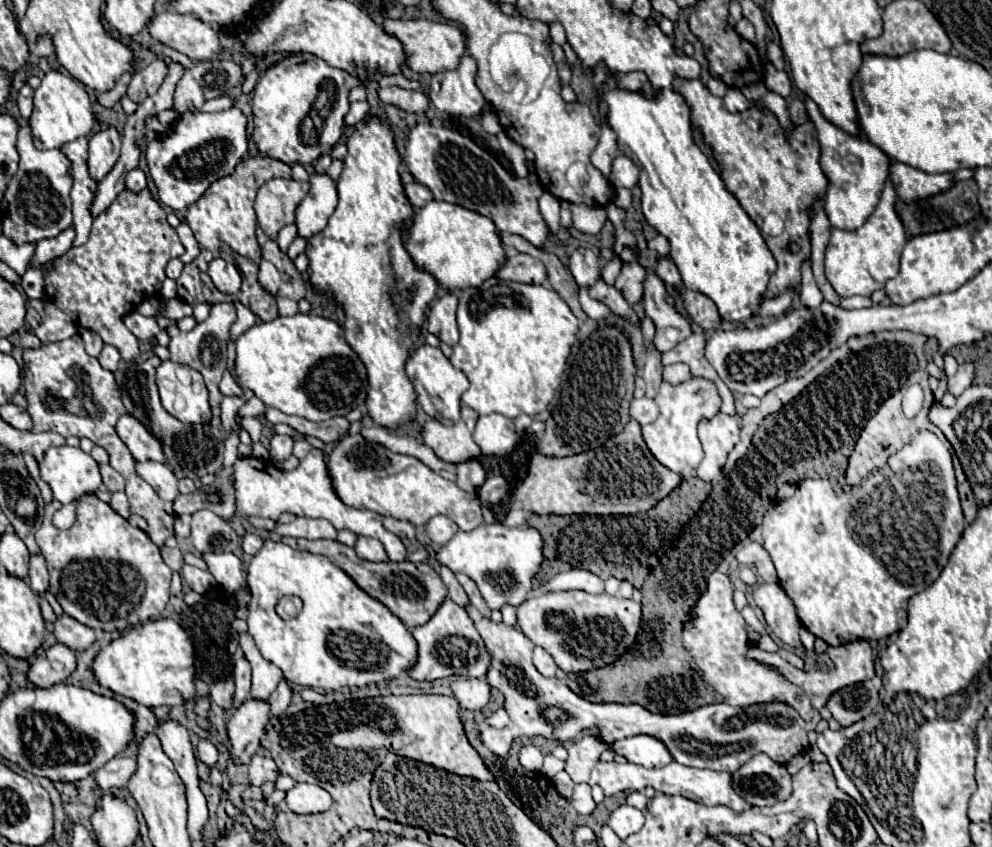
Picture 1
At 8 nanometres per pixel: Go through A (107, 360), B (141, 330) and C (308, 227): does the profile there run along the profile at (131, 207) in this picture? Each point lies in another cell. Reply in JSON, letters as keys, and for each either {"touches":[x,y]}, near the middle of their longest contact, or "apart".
{"A":{"touches":[116,348]},"B":{"touches":[126,326]},"C":"apart"}

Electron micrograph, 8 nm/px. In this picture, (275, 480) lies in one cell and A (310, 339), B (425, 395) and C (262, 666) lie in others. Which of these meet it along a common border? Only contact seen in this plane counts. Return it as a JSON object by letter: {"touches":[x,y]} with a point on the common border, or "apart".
{"A":"apart","B":"apart","C":"apart"}

